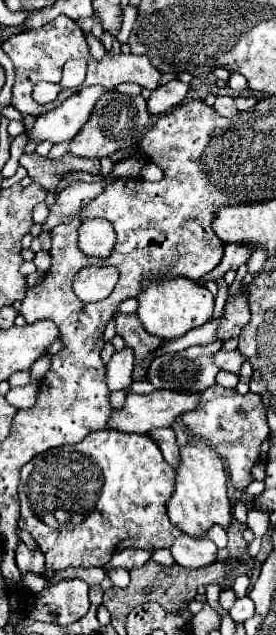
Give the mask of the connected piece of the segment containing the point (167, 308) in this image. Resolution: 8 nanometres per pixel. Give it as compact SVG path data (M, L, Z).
M187 278L143 282L143 292L137 298L137 316L147 334L159 336L161 340L175 340L193 328L203 326L213 316L213 294Z

